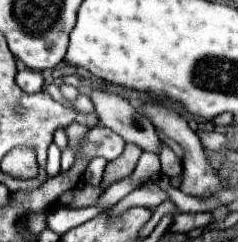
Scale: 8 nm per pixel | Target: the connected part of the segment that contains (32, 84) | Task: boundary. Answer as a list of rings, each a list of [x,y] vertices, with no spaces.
[[[24,69],[24,71],[18,71],[16,83],[18,83],[18,87],[20,87],[22,91],[26,91],[26,93],[38,93],[38,91],[42,91],[44,77],[42,77],[40,71]]]

